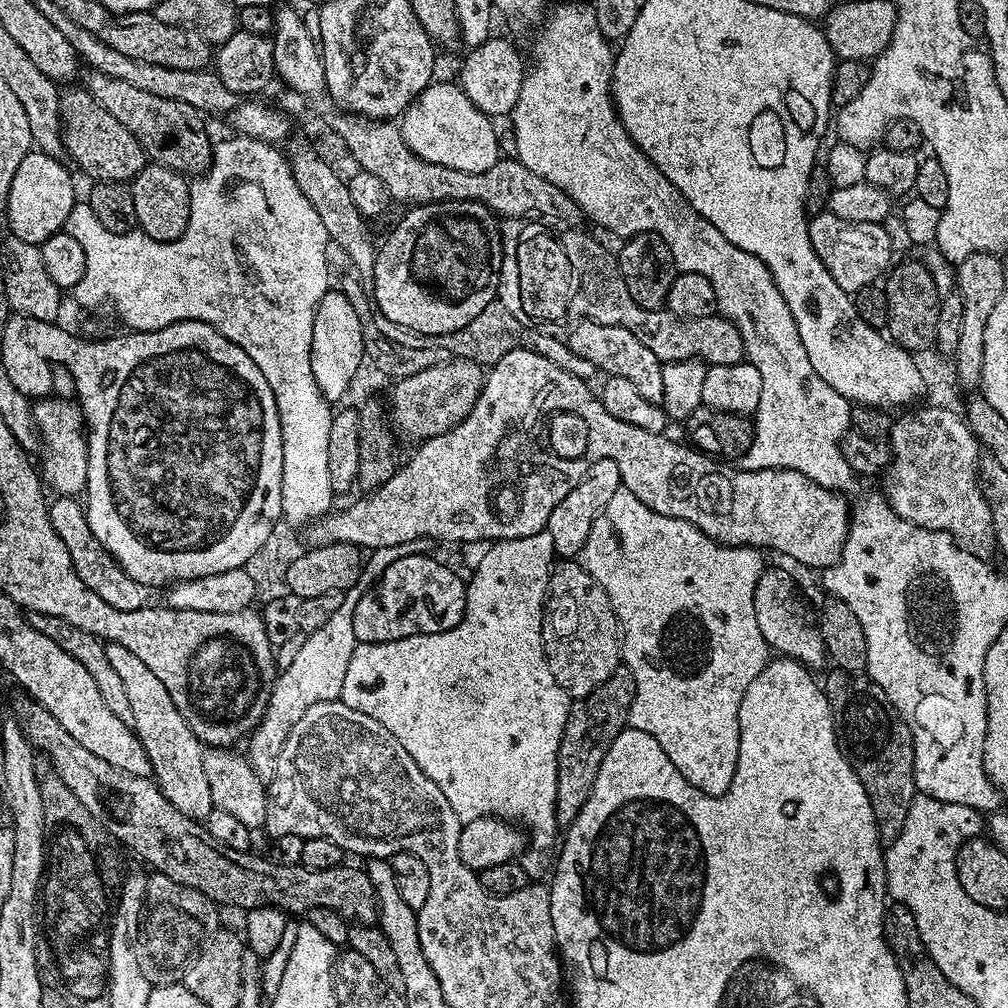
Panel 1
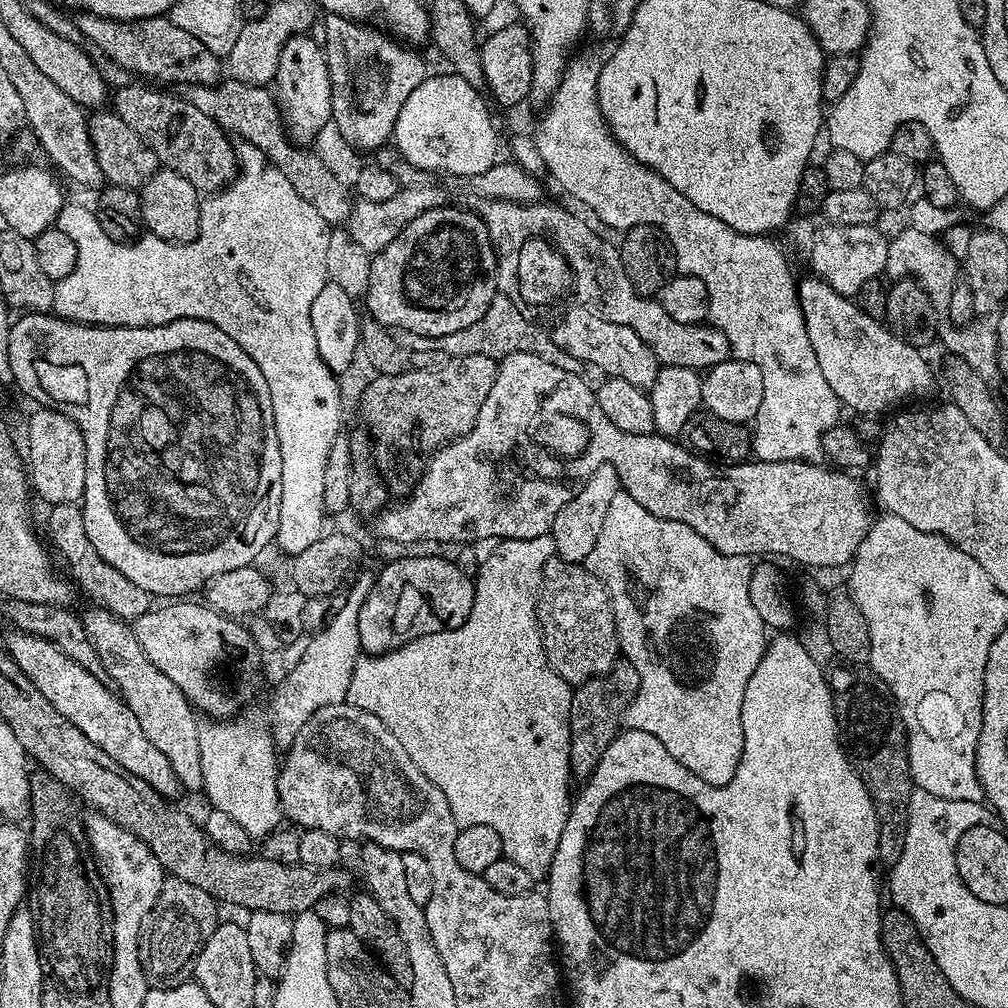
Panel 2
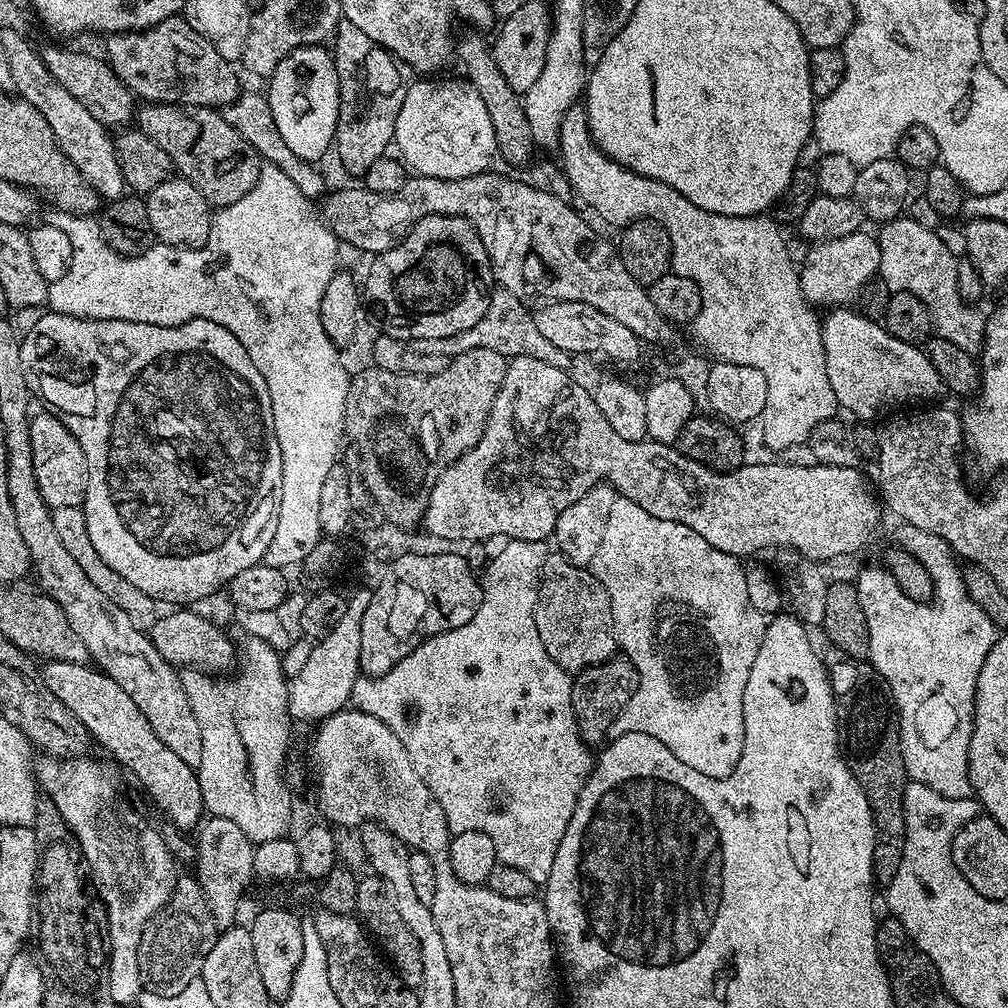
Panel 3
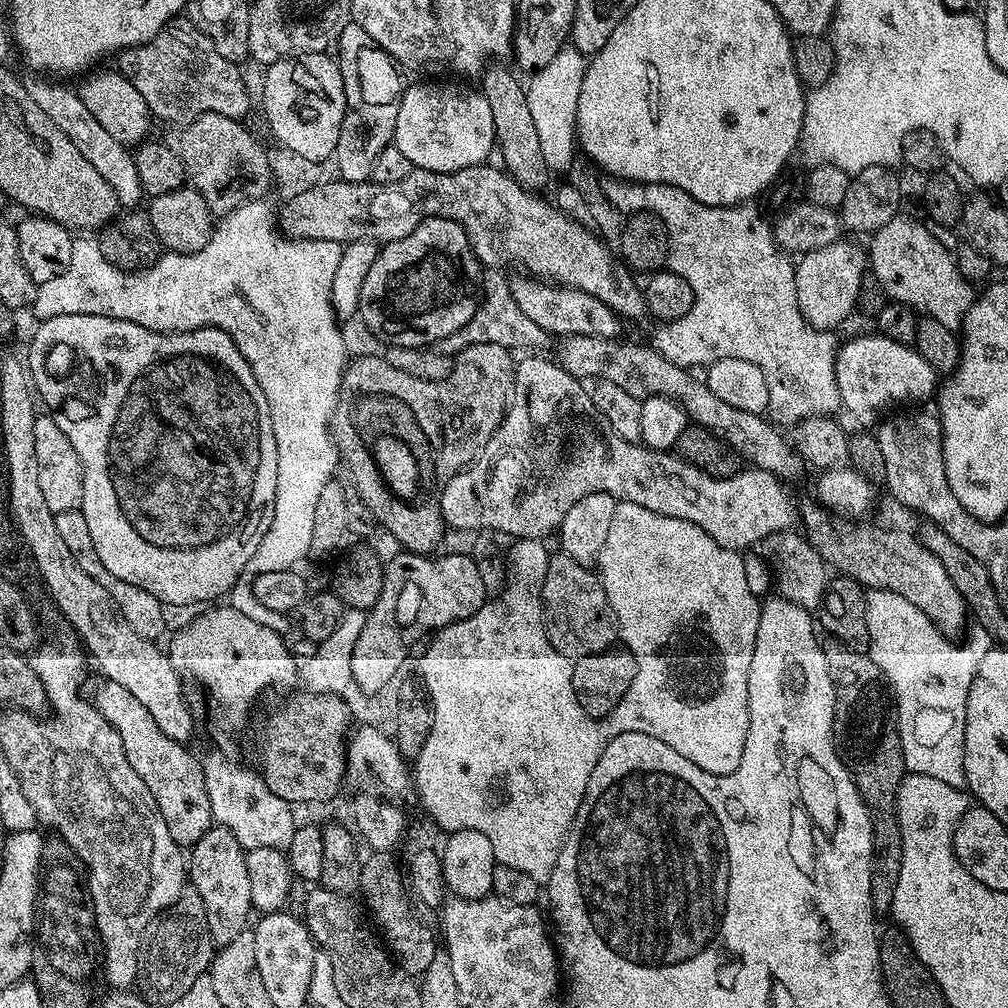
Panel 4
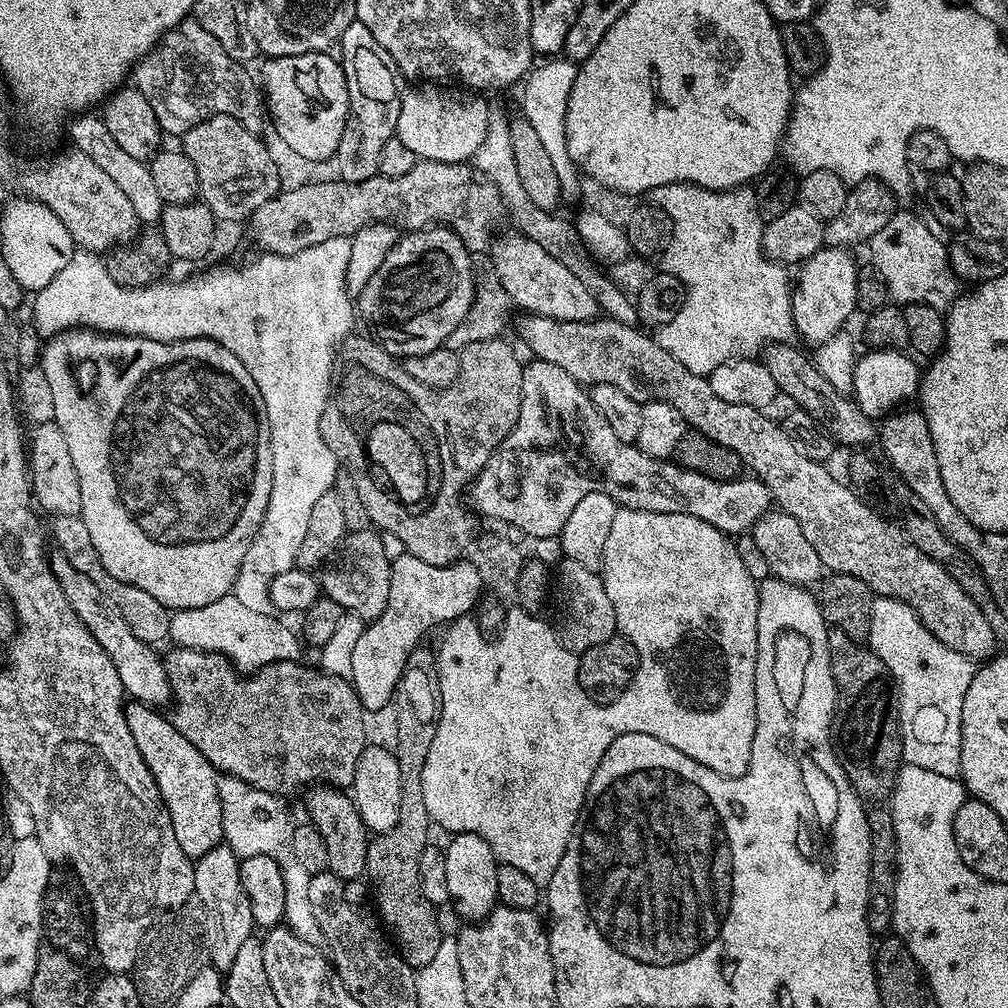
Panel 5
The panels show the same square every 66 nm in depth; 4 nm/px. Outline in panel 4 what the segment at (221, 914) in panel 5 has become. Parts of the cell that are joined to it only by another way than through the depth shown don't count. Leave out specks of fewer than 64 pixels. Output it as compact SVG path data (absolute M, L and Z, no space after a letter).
M213 826L199 842L192 845L186 860L186 876L191 891L204 899L212 939L220 946L230 943L239 932L249 927L248 912L251 913L253 907L250 878L246 878L245 851L228 828Z

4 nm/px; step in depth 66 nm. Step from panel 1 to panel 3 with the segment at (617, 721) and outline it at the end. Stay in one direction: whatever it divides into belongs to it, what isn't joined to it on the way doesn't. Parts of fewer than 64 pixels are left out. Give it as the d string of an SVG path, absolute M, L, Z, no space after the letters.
M613 658L575 673L572 681L572 709L576 715L576 725L580 728L580 738L585 744L600 746L605 743L609 735L607 732L613 731L618 714L622 714L625 706L631 704L639 677L636 667L626 658Z

